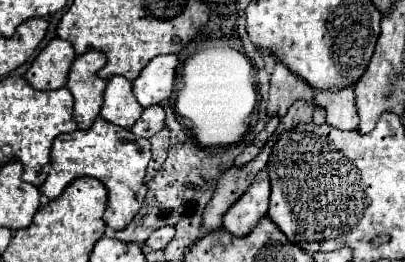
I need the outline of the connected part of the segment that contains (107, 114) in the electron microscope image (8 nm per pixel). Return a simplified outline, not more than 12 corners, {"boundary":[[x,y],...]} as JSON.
{"boundary":[[114,76],[104,92],[100,116],[132,128],[144,108],[128,78]]}

